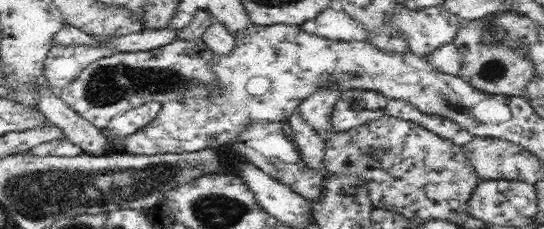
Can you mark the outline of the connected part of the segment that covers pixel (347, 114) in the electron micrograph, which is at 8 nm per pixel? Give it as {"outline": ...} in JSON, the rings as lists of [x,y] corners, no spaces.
{"outline":[[[360,87],[343,89],[331,114],[329,128],[340,133],[382,116],[387,99],[380,91]]]}

